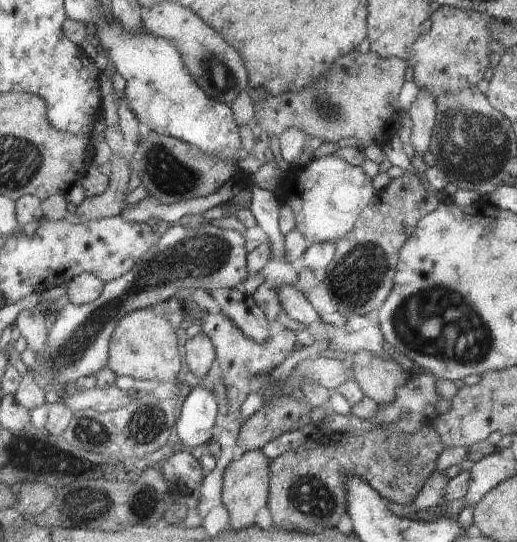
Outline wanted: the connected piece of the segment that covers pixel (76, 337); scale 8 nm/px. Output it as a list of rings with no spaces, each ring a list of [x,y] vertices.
[[[176,223],[128,274],[106,284],[103,293],[94,302],[81,305],[66,300],[55,309],[45,349],[38,354],[27,348],[22,354],[24,365],[47,387],[58,390],[78,385],[81,378],[97,375],[95,373],[109,365],[110,341],[125,314],[163,303],[174,296],[175,291],[187,287],[210,291],[241,287],[251,276],[245,241],[241,233],[210,223],[195,228],[185,228]]]

